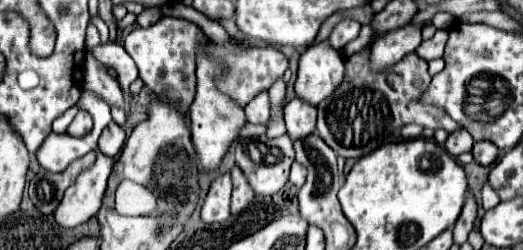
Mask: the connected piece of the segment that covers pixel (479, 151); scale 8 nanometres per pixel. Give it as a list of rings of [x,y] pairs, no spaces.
[[[475,142],[471,152],[481,166],[491,166],[499,156],[499,148],[493,142]]]

